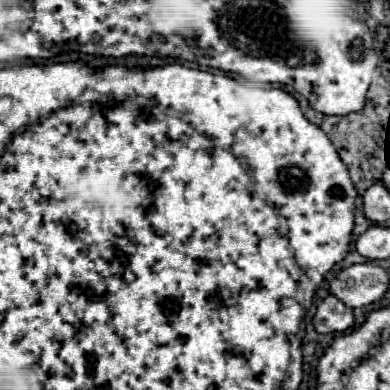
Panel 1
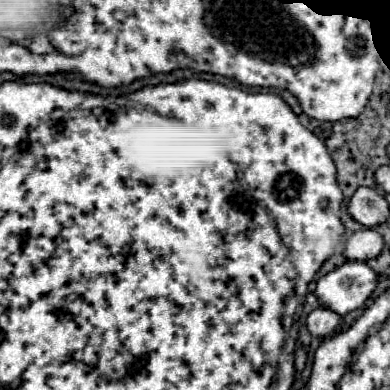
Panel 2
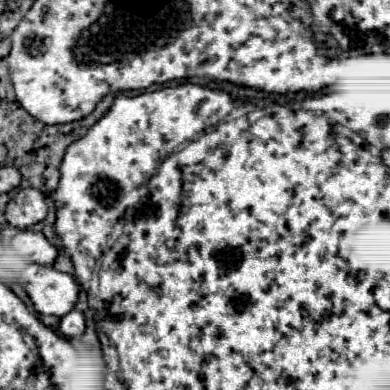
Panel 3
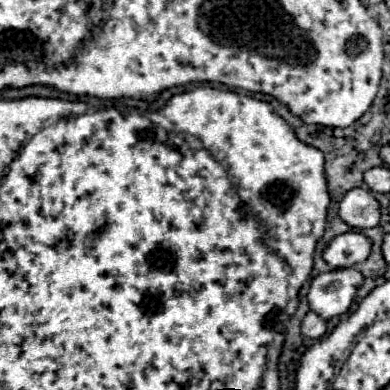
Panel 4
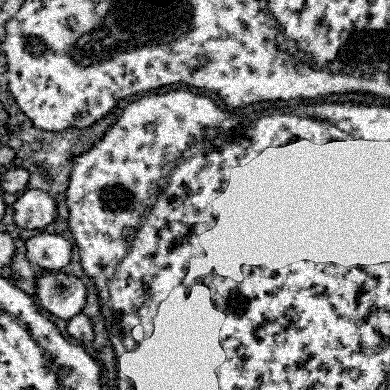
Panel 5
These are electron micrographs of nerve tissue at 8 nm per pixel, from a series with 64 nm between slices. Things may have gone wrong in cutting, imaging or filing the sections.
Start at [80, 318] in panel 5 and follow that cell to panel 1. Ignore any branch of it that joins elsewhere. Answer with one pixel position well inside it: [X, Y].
[332, 317]

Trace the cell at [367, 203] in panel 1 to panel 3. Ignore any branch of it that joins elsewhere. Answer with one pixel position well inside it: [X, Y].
[27, 208]

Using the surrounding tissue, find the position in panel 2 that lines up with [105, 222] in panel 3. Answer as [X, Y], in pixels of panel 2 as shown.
[284, 222]

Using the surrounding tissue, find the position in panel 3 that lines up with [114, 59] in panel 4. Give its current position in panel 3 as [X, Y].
[275, 59]

